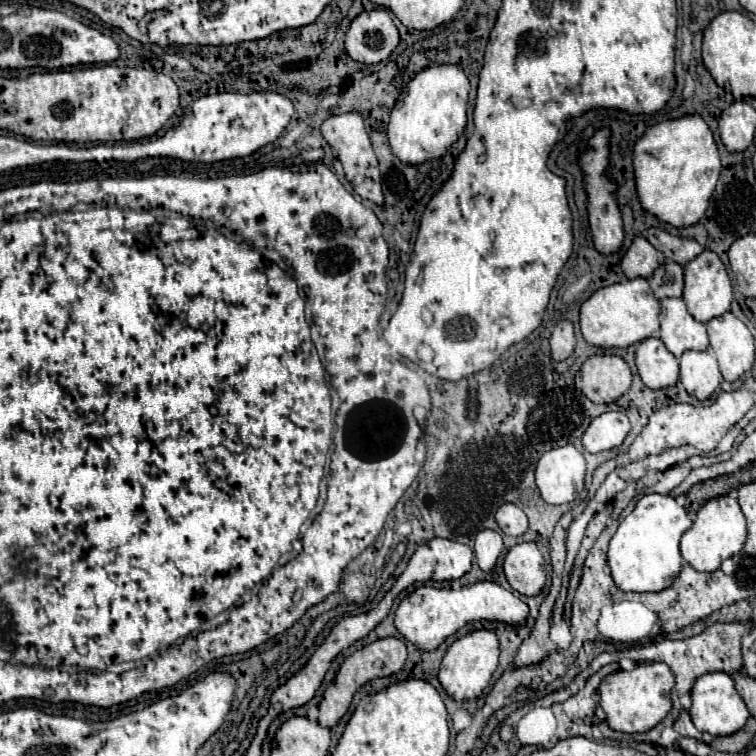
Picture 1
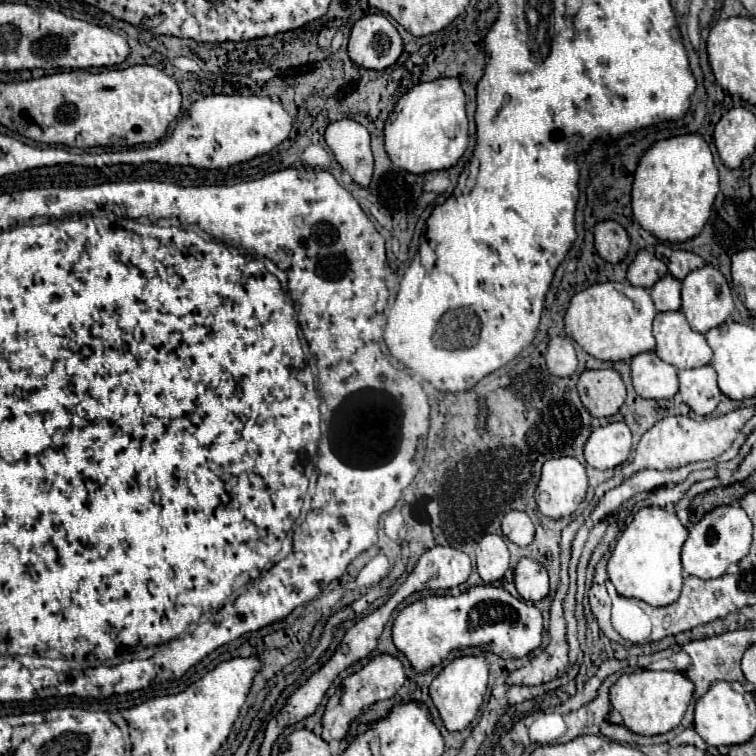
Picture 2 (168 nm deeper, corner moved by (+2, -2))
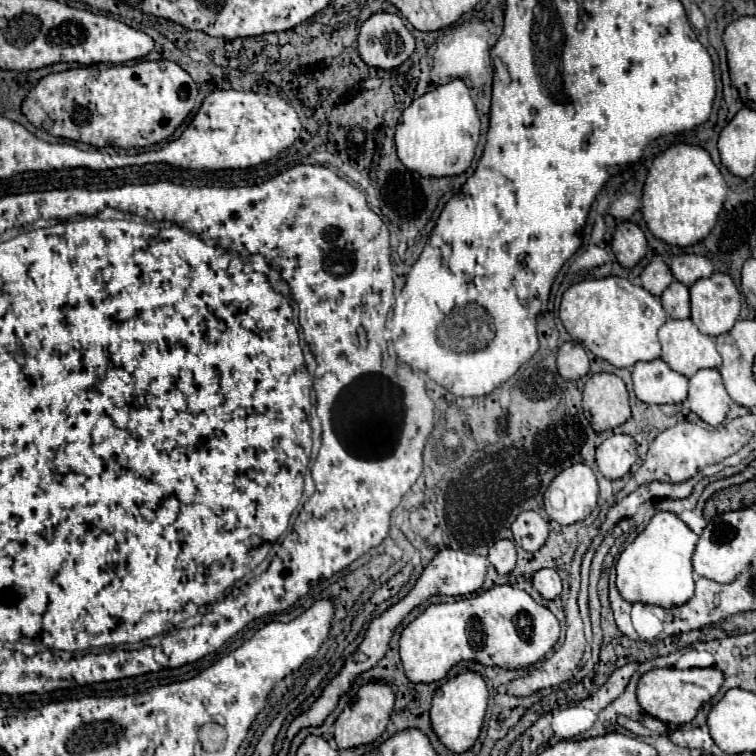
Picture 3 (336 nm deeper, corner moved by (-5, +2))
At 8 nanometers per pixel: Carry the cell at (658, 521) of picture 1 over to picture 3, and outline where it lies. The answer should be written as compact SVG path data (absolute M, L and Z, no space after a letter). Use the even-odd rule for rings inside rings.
M658 512L642 530L642 534L638 534L618 558L616 586L620 596L630 604L642 602L662 608L686 604L694 596L692 554L696 544L698 536L676 514Z

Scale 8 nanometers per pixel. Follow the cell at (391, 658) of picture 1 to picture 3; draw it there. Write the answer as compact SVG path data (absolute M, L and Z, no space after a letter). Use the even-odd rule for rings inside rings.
M372 682L372 684L362 686L356 694L356 700L344 708L344 712L338 716L334 724L334 740L338 748L348 750L348 748L360 748L360 746L372 744L376 738L384 734L392 708L394 708L394 692L388 684Z

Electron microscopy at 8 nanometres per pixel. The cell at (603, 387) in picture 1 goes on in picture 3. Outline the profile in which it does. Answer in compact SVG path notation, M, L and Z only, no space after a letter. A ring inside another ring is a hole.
M592 374L584 386L582 408L594 432L622 426L630 418L626 384L614 374Z

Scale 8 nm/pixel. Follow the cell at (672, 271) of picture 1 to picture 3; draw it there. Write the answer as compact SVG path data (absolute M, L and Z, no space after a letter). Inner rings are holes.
M674 280L660 296L660 302L670 318L690 318L690 292L688 286L682 286L678 280Z

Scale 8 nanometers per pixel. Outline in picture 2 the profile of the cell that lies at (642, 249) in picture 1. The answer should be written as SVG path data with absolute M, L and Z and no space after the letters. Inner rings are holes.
M643 248L637 252L635 260L631 262L631 266L627 270L627 280L633 286L651 288L665 274L667 274L667 264L663 260L659 260L651 250Z

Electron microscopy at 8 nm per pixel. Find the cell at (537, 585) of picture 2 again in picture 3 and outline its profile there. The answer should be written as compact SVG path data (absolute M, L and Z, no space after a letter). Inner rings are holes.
M542 568L534 574L534 588L540 592L544 600L554 600L562 592L562 580L554 568Z

